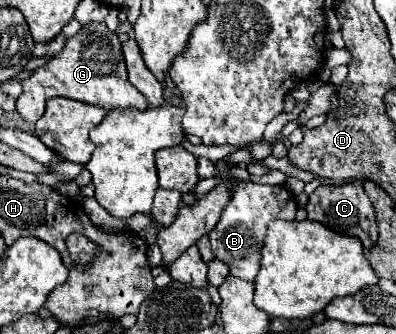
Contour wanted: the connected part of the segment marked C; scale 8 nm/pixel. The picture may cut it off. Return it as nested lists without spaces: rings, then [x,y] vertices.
[[[351,181],[345,185],[321,185],[309,195],[309,203],[305,209],[309,213],[309,219],[321,221],[329,229],[335,229],[337,233],[357,237],[365,249],[377,245],[379,235],[377,235],[375,209],[363,191],[363,181]]]

